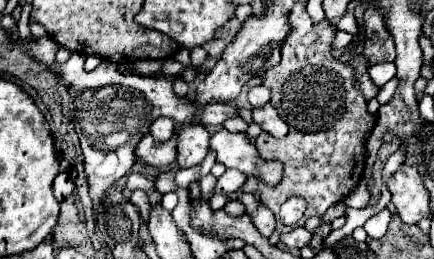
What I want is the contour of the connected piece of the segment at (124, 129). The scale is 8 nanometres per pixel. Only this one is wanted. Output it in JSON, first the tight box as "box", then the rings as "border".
{"box":[61,54,239,220],"border":[[[71,54],[71,58],[61,66],[61,72],[69,86],[69,110],[85,156],[83,166],[89,182],[89,196],[93,200],[95,220],[101,210],[105,192],[113,188],[121,178],[127,176],[127,172],[137,160],[135,148],[141,142],[141,136],[149,132],[149,126],[157,118],[169,116],[179,124],[201,120],[203,124],[221,126],[225,120],[239,116],[235,106],[223,102],[213,102],[207,104],[203,110],[197,110],[193,102],[175,96],[169,80],[121,74],[117,72],[117,64],[113,62],[103,60],[95,70],[85,72],[81,54]]]}

